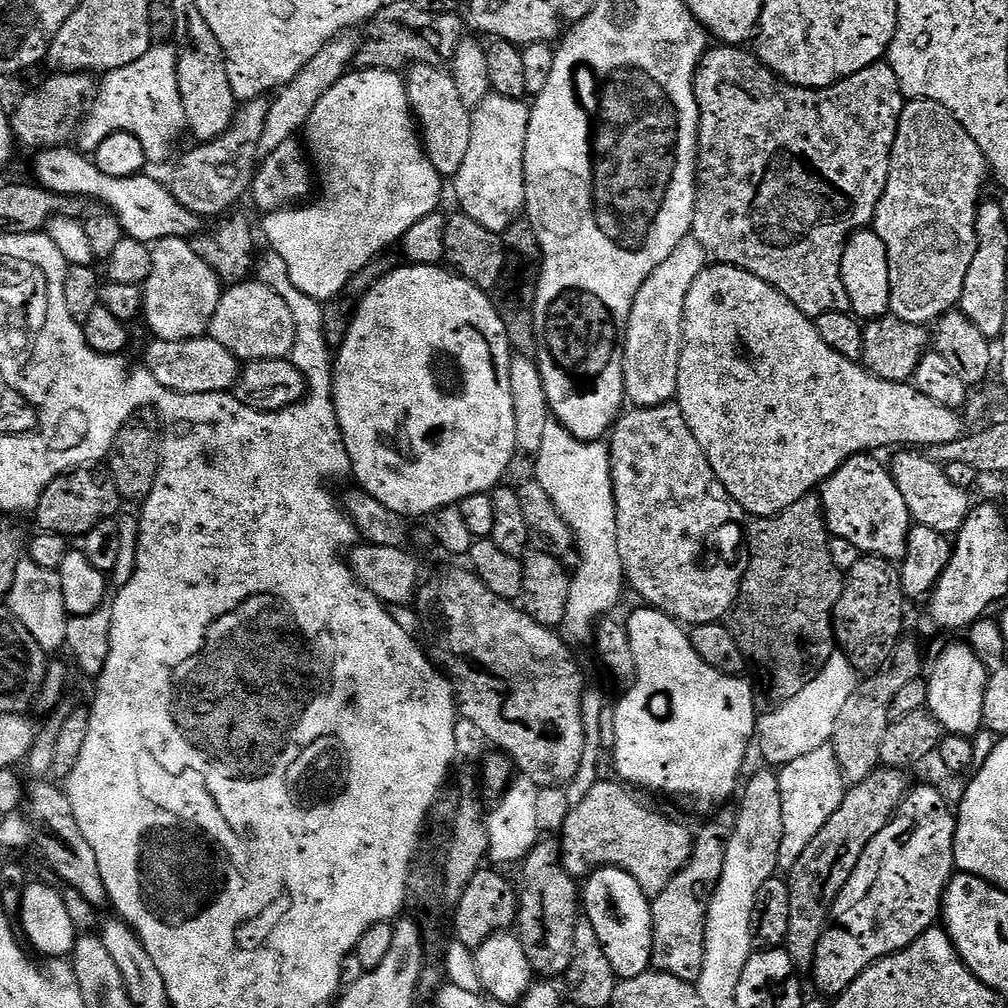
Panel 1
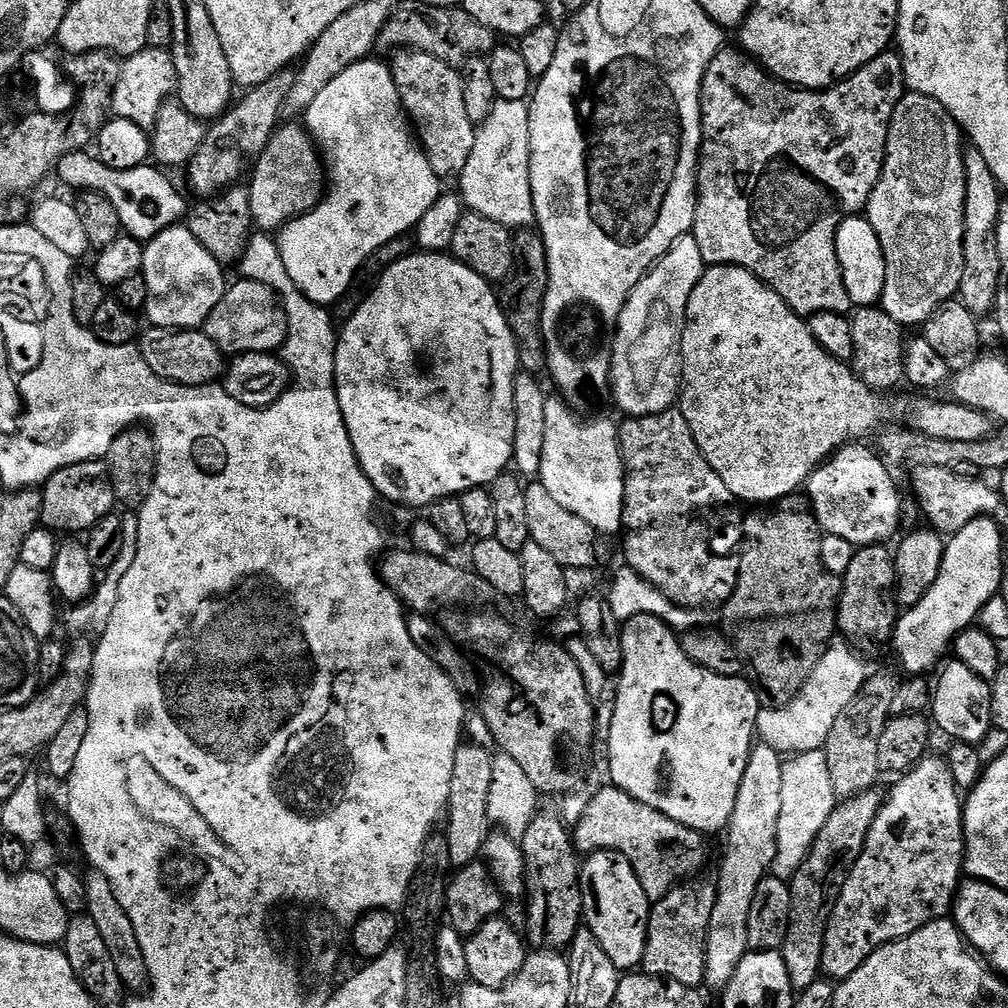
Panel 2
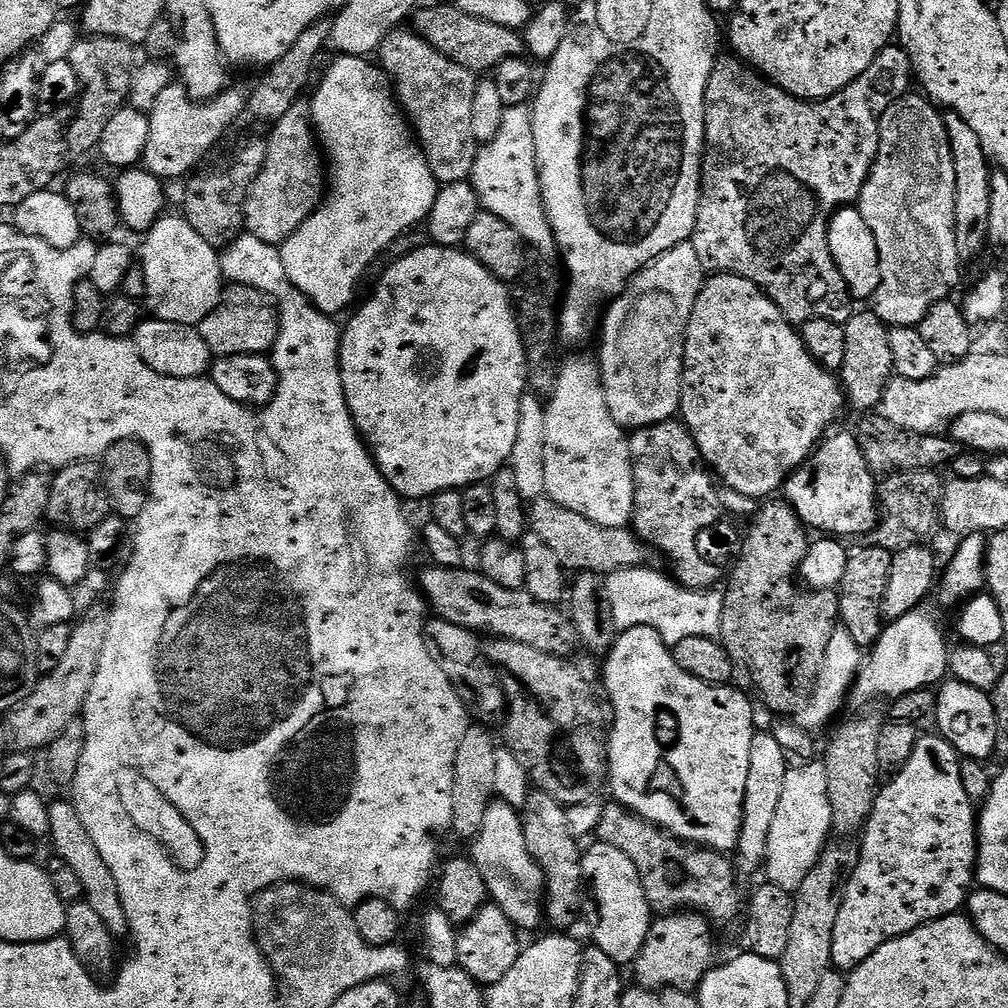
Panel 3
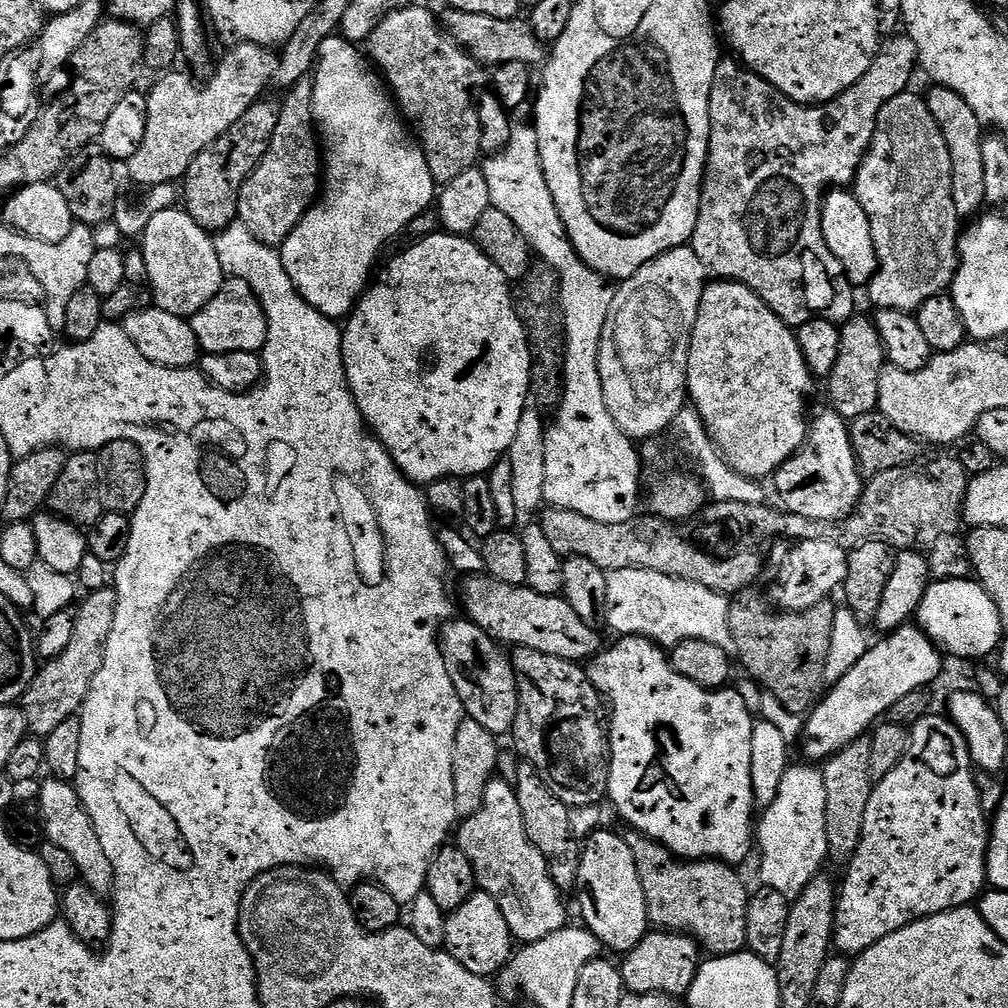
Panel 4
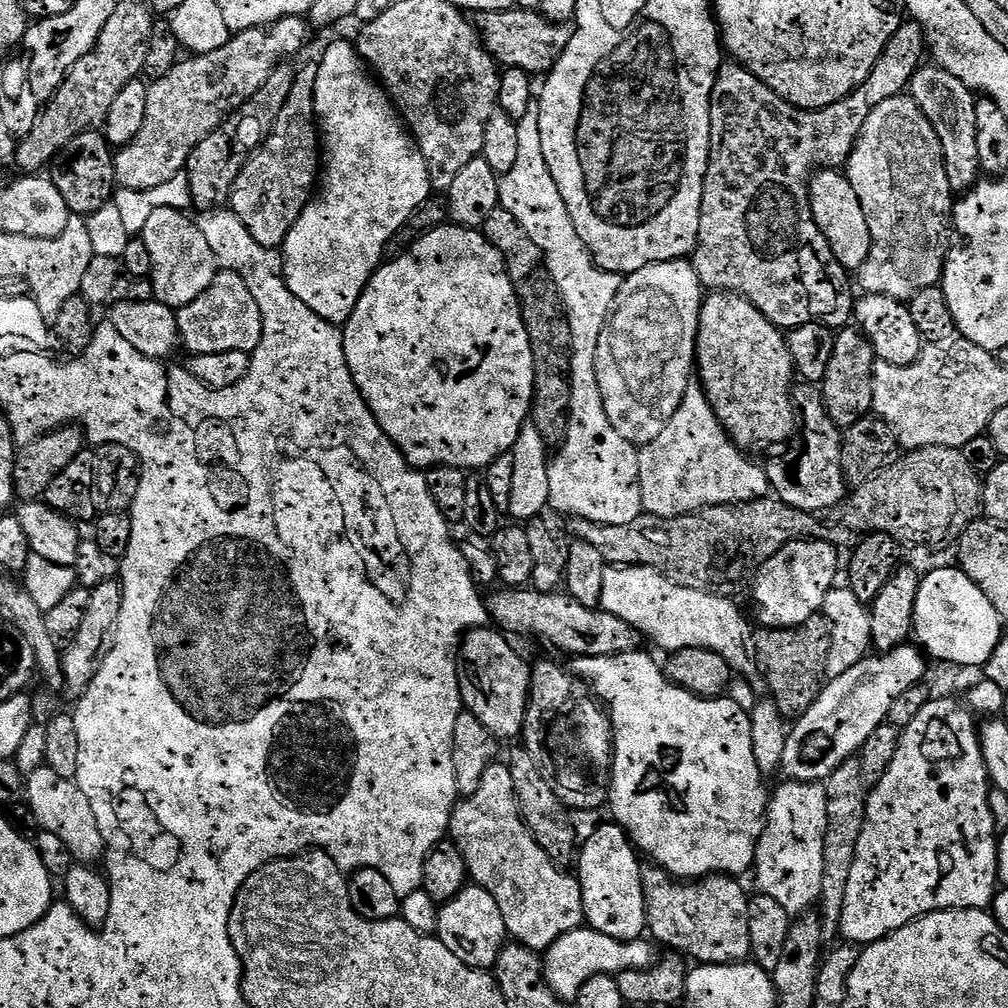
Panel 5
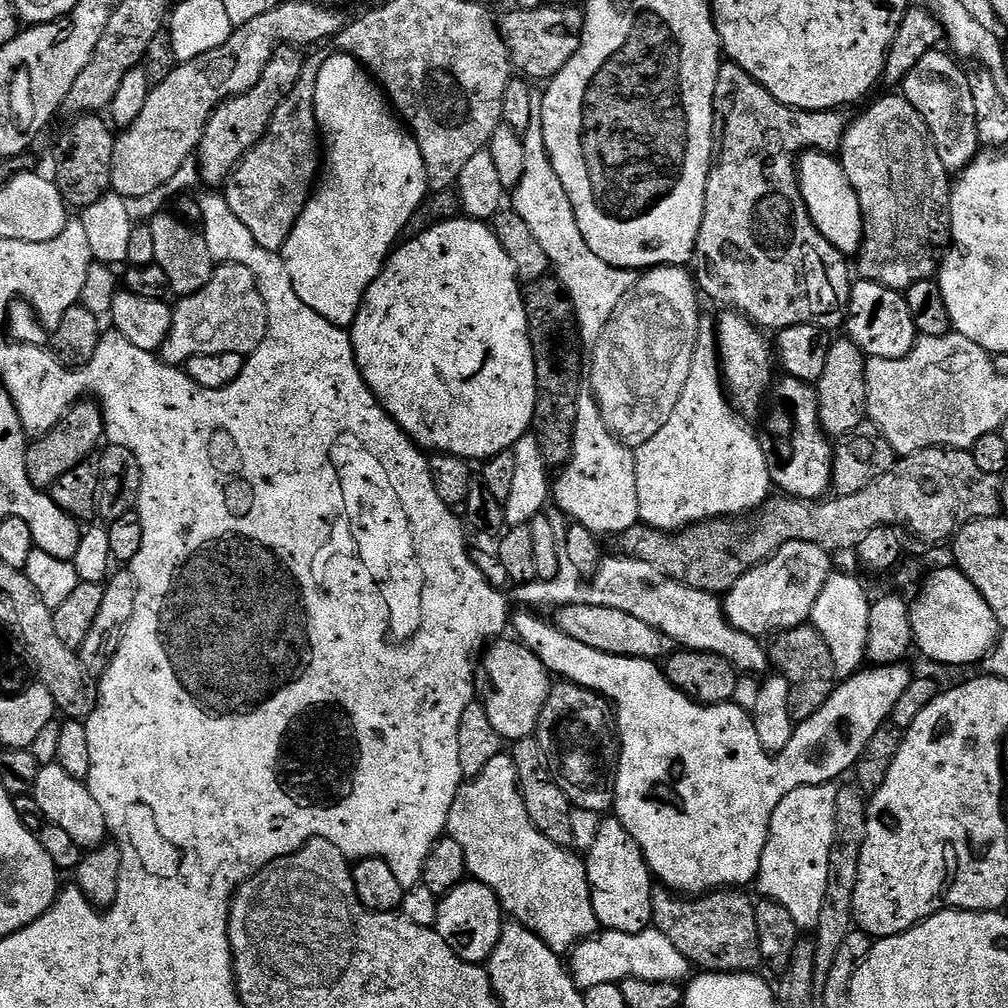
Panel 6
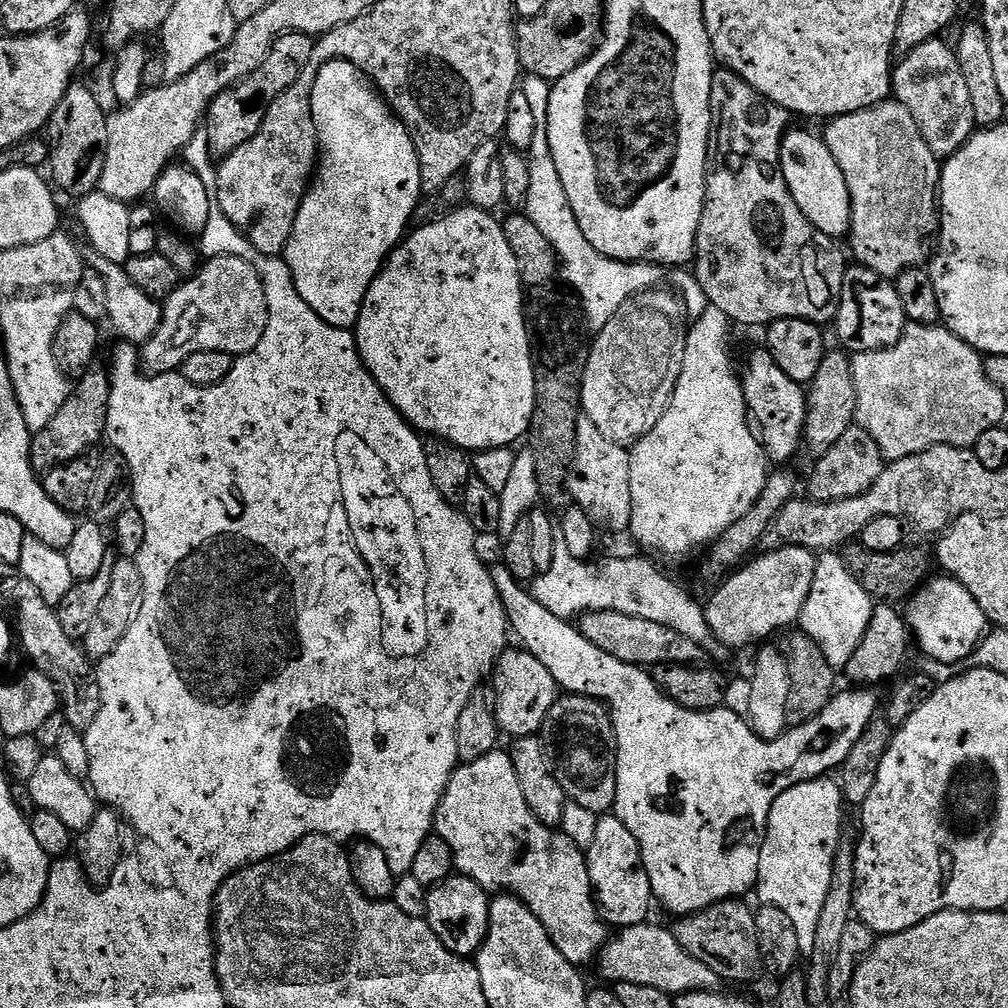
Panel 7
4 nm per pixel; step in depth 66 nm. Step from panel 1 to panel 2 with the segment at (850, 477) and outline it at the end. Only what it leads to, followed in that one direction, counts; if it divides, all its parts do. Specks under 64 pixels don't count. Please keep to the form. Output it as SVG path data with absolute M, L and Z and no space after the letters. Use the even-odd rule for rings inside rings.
M849 442L832 453L827 461L812 472L806 485L806 495L816 521L827 535L837 535L856 548L871 544L887 545L888 539L900 528L900 492L896 480L891 476L889 465L875 451L867 448L864 442Z

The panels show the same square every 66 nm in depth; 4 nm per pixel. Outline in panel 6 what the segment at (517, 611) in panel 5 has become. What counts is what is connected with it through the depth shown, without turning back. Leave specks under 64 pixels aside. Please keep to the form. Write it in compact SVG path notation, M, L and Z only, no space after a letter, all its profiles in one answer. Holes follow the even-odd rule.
M570 604L561 607L554 616L557 624L574 642L583 642L602 654L614 654L626 658L659 661L673 651L674 641L654 626L647 625L632 614L622 610L607 608L604 605Z

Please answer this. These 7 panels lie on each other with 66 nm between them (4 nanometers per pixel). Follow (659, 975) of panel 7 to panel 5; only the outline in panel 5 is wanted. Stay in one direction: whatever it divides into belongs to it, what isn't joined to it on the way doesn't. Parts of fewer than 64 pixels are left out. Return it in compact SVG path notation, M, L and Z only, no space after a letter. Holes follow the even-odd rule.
M581 926L570 930L570 934L564 934L562 938L558 938L558 942L554 942L547 952L543 953L544 979L548 981L548 985L554 989L561 1000L572 1002L582 990L582 986L586 986L586 982L590 982L590 978L603 975L616 976L621 972L651 968L658 960L655 950L657 951L644 938L619 940L610 938L610 934L602 934L593 928Z

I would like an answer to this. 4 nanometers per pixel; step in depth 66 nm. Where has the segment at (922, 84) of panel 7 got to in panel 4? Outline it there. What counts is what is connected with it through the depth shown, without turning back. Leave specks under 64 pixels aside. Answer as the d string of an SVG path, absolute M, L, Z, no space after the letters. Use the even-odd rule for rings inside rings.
M932 86L929 89L929 92L926 92L928 109L930 114L934 114L934 122L938 122L938 126L942 130L942 138L946 138L946 146L950 150L950 190L954 198L956 215L965 218L964 216L970 215L975 208L985 207L986 204L986 185L982 183L982 154L980 153L982 125L978 114L974 114L974 110L970 110L970 106L966 106L963 98L954 94L954 90L939 86Z

